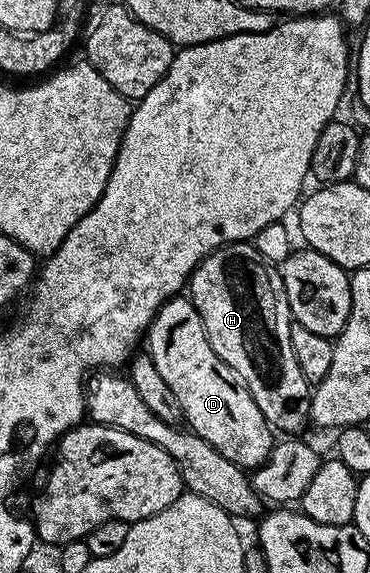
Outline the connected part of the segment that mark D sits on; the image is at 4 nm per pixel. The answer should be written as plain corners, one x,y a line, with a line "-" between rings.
186,297
169,299
150,323
148,354
164,377
165,384
176,393
185,426
204,437
216,453
228,457
237,467
259,467
270,455
276,442
275,432
266,422
264,413
252,401
252,393
244,381
212,349
206,336
204,321

